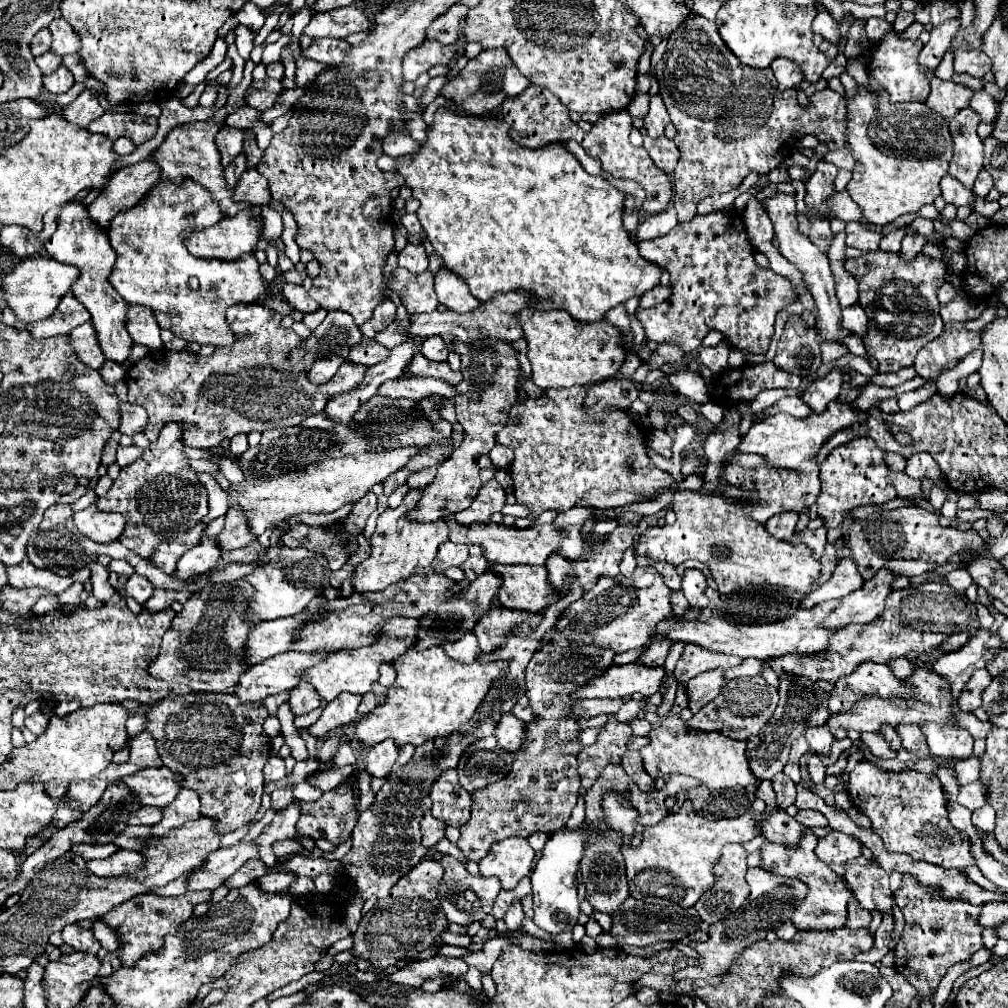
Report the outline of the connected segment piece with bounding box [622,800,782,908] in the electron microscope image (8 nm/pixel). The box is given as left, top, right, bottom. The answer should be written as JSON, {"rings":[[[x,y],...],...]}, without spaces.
{"rings":[[[686,800],[684,806],[668,814],[664,820],[660,820],[652,828],[644,828],[642,832],[642,844],[640,848],[622,846],[622,856],[626,862],[626,876],[628,876],[628,888],[630,896],[644,900],[648,904],[658,904],[658,900],[670,900],[680,904],[682,908],[694,906],[700,896],[714,886],[714,868],[720,860],[722,848],[730,842],[748,842],[756,836],[760,836],[760,820],[768,820],[772,814],[780,812],[782,808],[772,808],[764,812],[748,810],[746,814],[738,818],[724,818],[724,820],[704,820],[702,816],[694,814],[692,804]]]}

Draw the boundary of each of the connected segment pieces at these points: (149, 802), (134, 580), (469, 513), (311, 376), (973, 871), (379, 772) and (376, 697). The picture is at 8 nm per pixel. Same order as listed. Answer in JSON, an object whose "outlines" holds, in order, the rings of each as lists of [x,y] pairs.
{"outlines":[[[[158,768],[158,770],[140,770],[138,774],[132,774],[130,778],[124,778],[124,782],[134,790],[138,802],[144,806],[168,806],[176,794],[182,790],[182,774],[172,772],[170,768]]],[[[132,574],[132,576],[128,578],[128,582],[126,582],[126,586],[122,588],[122,592],[124,592],[126,596],[132,596],[136,602],[144,604],[144,602],[152,596],[154,588],[152,588],[152,586],[146,582],[146,578],[142,578],[140,574]]],[[[492,478],[486,484],[482,484],[478,496],[474,498],[474,502],[466,510],[454,514],[454,520],[460,522],[460,524],[488,522],[490,520],[490,514],[500,512],[504,504],[506,504],[506,492],[498,484],[498,480]]],[[[328,358],[326,362],[316,362],[310,370],[308,370],[308,380],[312,384],[326,384],[326,380],[330,380],[336,370],[340,368],[344,360],[342,358]]],[[[976,865],[964,869],[965,875],[977,885],[990,891],[999,891],[999,887],[990,882]]],[[[394,740],[378,742],[368,752],[366,772],[374,778],[382,778],[392,770],[392,766],[396,764],[396,758],[398,758],[398,746],[394,744]]],[[[370,692],[370,694],[364,694],[362,696],[362,702],[358,706],[358,714],[360,716],[366,716],[370,712],[374,712],[378,706],[382,706],[386,700],[386,694],[376,694],[376,692]]]]}

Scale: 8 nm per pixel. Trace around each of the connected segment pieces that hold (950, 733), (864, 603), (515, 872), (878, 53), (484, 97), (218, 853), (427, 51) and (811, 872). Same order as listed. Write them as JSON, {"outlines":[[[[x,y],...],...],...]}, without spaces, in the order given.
{"outlines":[[[[926,724],[920,726],[926,734],[926,742],[930,746],[930,752],[944,760],[956,760],[956,758],[970,758],[974,756],[972,744],[974,738],[968,730],[956,728],[956,726],[938,726],[938,724]]],[[[878,570],[876,576],[866,580],[860,590],[854,590],[840,600],[838,608],[826,618],[826,626],[844,628],[852,622],[866,624],[878,618],[884,610],[886,598],[892,594],[894,578],[892,570]]],[[[506,838],[496,842],[480,862],[482,876],[496,876],[504,890],[512,890],[532,870],[536,852],[526,838]]],[[[890,30],[878,46],[874,46],[870,60],[868,60],[868,74],[884,86],[890,94],[890,102],[924,102],[930,94],[930,80],[918,74],[918,50],[922,50],[920,40],[904,40],[896,30]]],[[[494,48],[494,50],[484,50],[476,58],[472,58],[456,76],[450,84],[442,88],[446,98],[454,98],[462,110],[470,114],[484,114],[500,106],[500,102],[506,96],[518,96],[528,88],[528,78],[522,78],[520,70],[510,62],[506,50]]],[[[240,840],[236,846],[218,848],[206,858],[204,868],[188,878],[188,890],[214,890],[252,858],[258,858],[256,840]]],[[[424,40],[404,58],[404,80],[416,80],[422,72],[428,72],[436,64],[448,66],[456,58],[456,52],[454,44],[444,46],[438,40]]],[[[806,832],[802,842],[796,846],[796,850],[790,850],[782,844],[764,844],[762,848],[762,866],[766,870],[772,870],[780,876],[788,876],[788,878],[798,878],[802,882],[808,884],[810,892],[804,898],[804,902],[798,906],[798,910],[792,916],[792,922],[798,930],[834,930],[834,928],[842,928],[846,924],[846,904],[850,900],[850,888],[846,886],[846,882],[832,872],[824,862],[818,860],[818,856],[814,854],[818,838],[812,832]]]]}

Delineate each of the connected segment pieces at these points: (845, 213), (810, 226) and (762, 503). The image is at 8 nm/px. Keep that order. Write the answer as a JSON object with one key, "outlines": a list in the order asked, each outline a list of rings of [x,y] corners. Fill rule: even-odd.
{"outlines":[[[[838,192],[836,196],[830,196],[830,198],[826,200],[826,206],[834,212],[834,216],[842,218],[844,222],[854,222],[854,220],[856,220],[856,222],[868,226],[868,222],[866,222],[866,218],[864,218],[862,210],[848,198],[848,192]]],[[[798,214],[798,222],[800,222],[800,232],[804,236],[810,238],[812,244],[816,244],[822,252],[828,252],[832,240],[834,240],[834,232],[830,230],[828,220],[816,220],[816,218],[808,218],[804,214]]],[[[734,454],[724,462],[722,478],[732,486],[754,488],[760,492],[758,498],[752,498],[754,510],[750,516],[756,522],[764,524],[772,514],[780,514],[784,510],[800,512],[802,508],[812,506],[820,492],[819,469],[820,463],[815,459],[804,462],[802,468],[798,470],[792,470],[790,468],[768,468],[766,458],[760,454]]]]}

